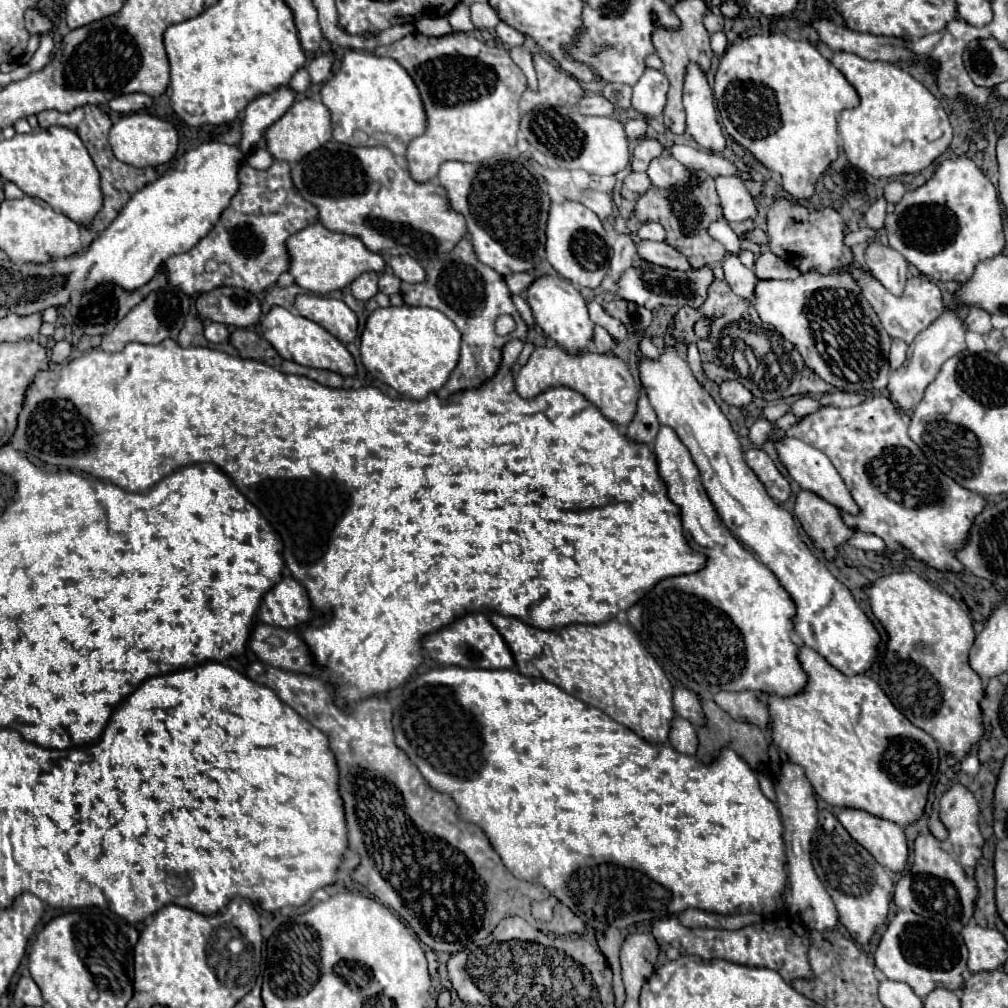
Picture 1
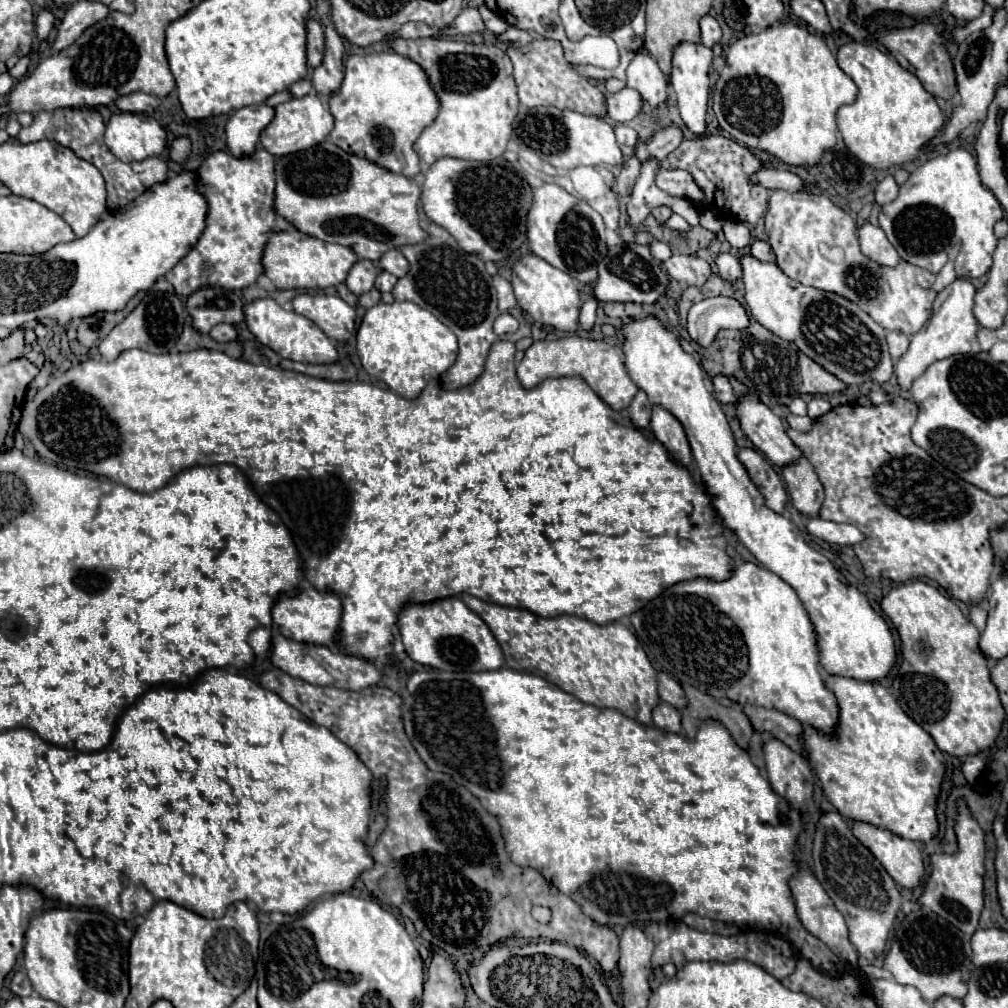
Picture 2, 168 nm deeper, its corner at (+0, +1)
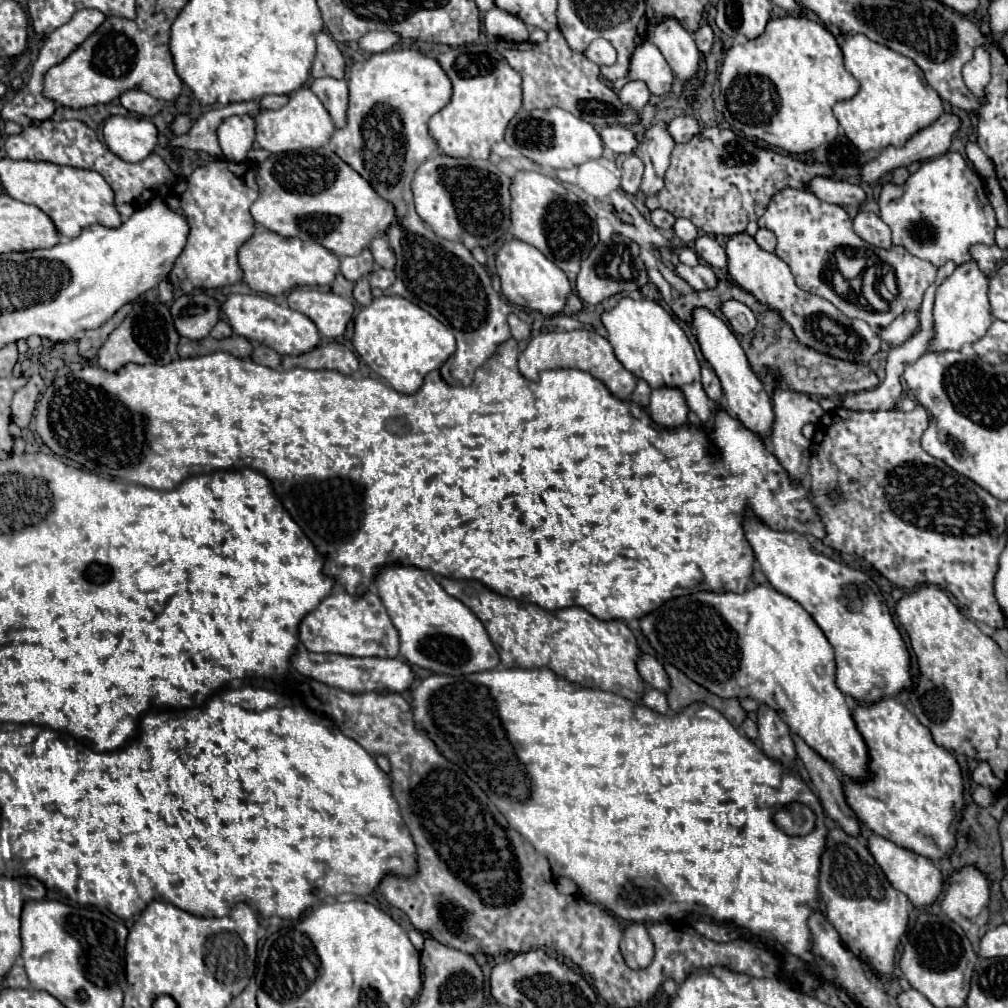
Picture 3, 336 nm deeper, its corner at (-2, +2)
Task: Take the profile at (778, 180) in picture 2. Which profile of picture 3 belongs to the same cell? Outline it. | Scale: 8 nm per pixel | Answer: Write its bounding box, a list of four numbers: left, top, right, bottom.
[808,178,866,206]

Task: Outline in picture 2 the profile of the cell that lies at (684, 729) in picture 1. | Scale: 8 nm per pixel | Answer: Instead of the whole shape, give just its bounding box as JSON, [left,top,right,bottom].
[654,703,682,733]

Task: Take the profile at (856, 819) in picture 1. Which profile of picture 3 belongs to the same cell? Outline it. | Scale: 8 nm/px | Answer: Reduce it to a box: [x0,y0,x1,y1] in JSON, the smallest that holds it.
[868,836,944,906]

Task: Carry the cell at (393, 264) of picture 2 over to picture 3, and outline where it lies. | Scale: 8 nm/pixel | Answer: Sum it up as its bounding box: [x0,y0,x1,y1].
[370,236,396,268]

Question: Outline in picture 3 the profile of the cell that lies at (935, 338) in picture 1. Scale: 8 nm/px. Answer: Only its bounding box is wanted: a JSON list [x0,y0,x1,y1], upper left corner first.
[930,260,992,350]

